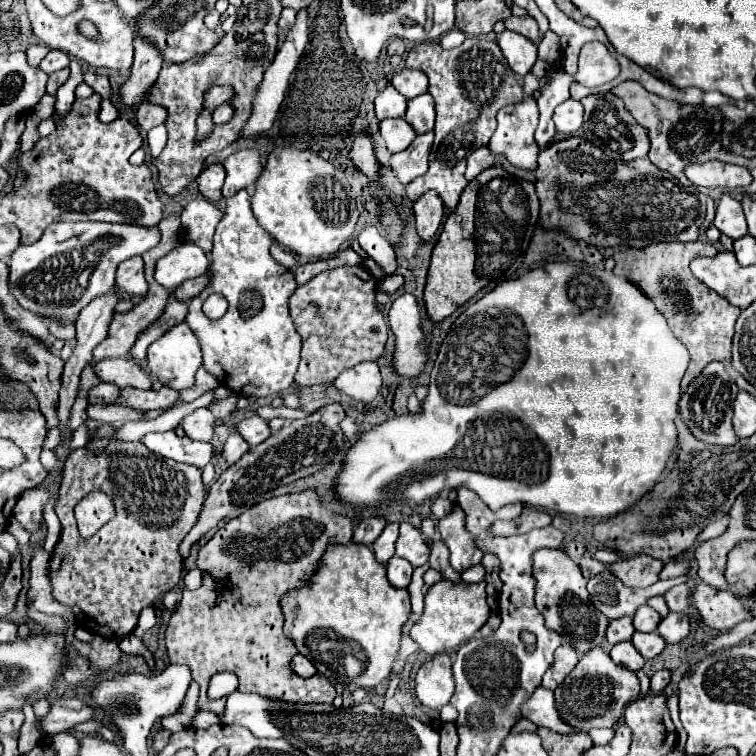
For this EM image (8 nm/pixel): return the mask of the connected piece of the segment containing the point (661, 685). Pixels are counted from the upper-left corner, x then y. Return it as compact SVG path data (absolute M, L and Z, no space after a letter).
M668 669L656 671L650 681L652 681L652 683L650 683L650 689L652 689L654 693L662 693L662 691L668 687L668 683L670 683L670 671L668 671Z

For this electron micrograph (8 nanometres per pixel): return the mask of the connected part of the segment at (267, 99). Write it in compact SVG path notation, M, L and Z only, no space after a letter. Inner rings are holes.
M306 9L304 11L298 11L298 19L296 19L296 25L290 29L284 45L278 49L272 65L268 67L266 75L264 75L264 83L260 83L258 91L256 91L256 99L254 99L254 111L252 111L252 119L248 119L248 127L244 129L244 137L250 137L250 135L256 135L256 133L264 133L266 129L272 127L272 121L280 109L280 103L286 95L286 89L288 89L288 79L290 75L294 73L294 67L298 65L298 59L300 55L304 53L304 47L308 43L308 13Z

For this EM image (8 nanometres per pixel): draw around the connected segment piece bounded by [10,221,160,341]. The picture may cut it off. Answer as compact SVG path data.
M78 221L78 223L54 223L52 227L48 227L48 231L44 231L44 235L32 243L32 245L20 245L12 257L10 257L10 289L12 295L16 297L16 301L28 309L28 311L36 311L40 317L48 315L48 325L54 337L58 339L72 339L76 329L74 325L64 325L60 327L60 323L52 323L52 315L64 315L64 321L74 323L80 309L86 307L96 295L110 291L110 287L114 287L114 271L116 267L132 257L132 255L142 255L148 249L156 247L160 241L160 231L158 227L138 227L138 225L114 225L114 223L96 223L96 221Z

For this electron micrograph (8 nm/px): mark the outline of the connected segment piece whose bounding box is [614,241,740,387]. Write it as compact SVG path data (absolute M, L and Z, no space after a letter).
M656 243L644 249L628 249L624 253L614 253L616 267L614 273L626 277L630 283L640 287L646 297L654 301L658 311L666 317L668 327L690 351L690 365L682 379L686 387L700 371L712 361L730 359L730 345L734 335L734 323L740 315L740 307L730 305L726 299L716 295L710 287L698 281L690 271L690 261L696 257L716 257L716 247L710 243Z

